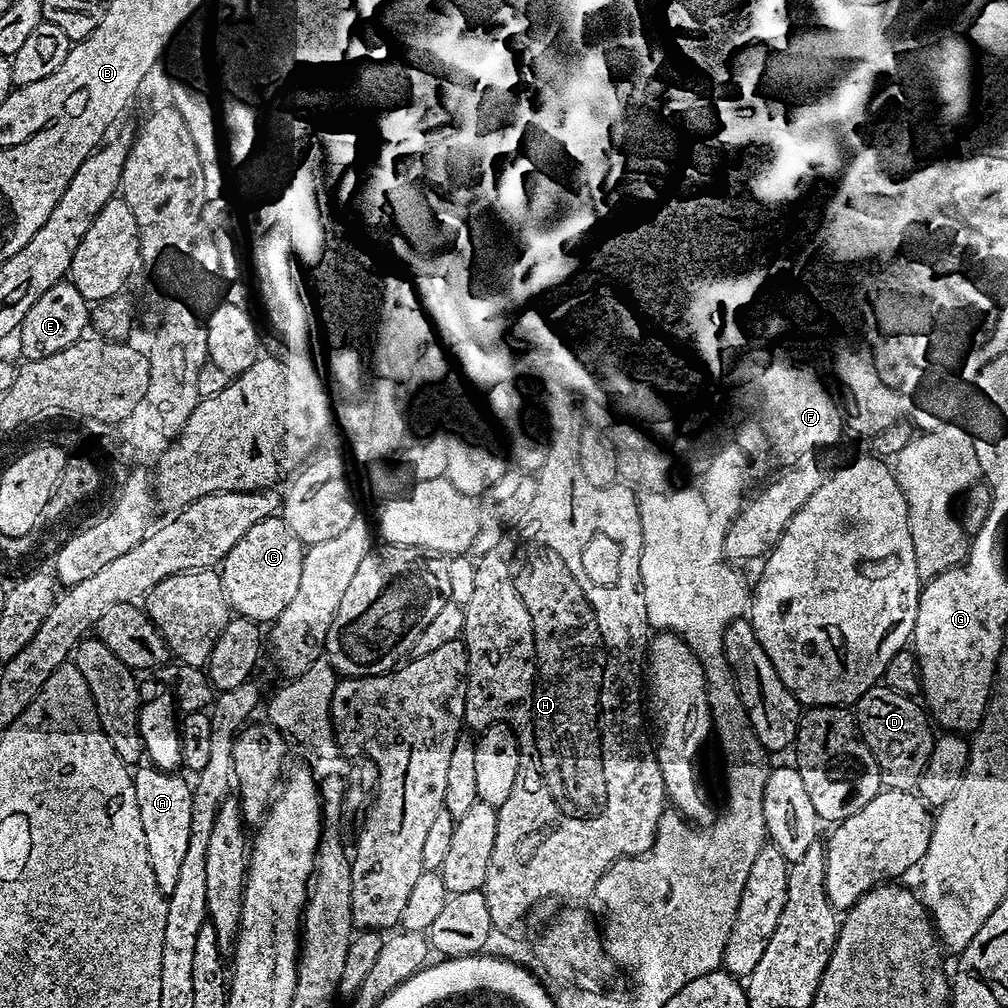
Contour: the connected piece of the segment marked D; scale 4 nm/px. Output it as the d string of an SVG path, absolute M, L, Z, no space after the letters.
M873 686L855 701L856 726L864 745L878 762L880 783L884 788L913 791L922 778L922 770L926 770L926 762L930 762L934 724L929 713L916 702L913 697L904 696L887 686Z

